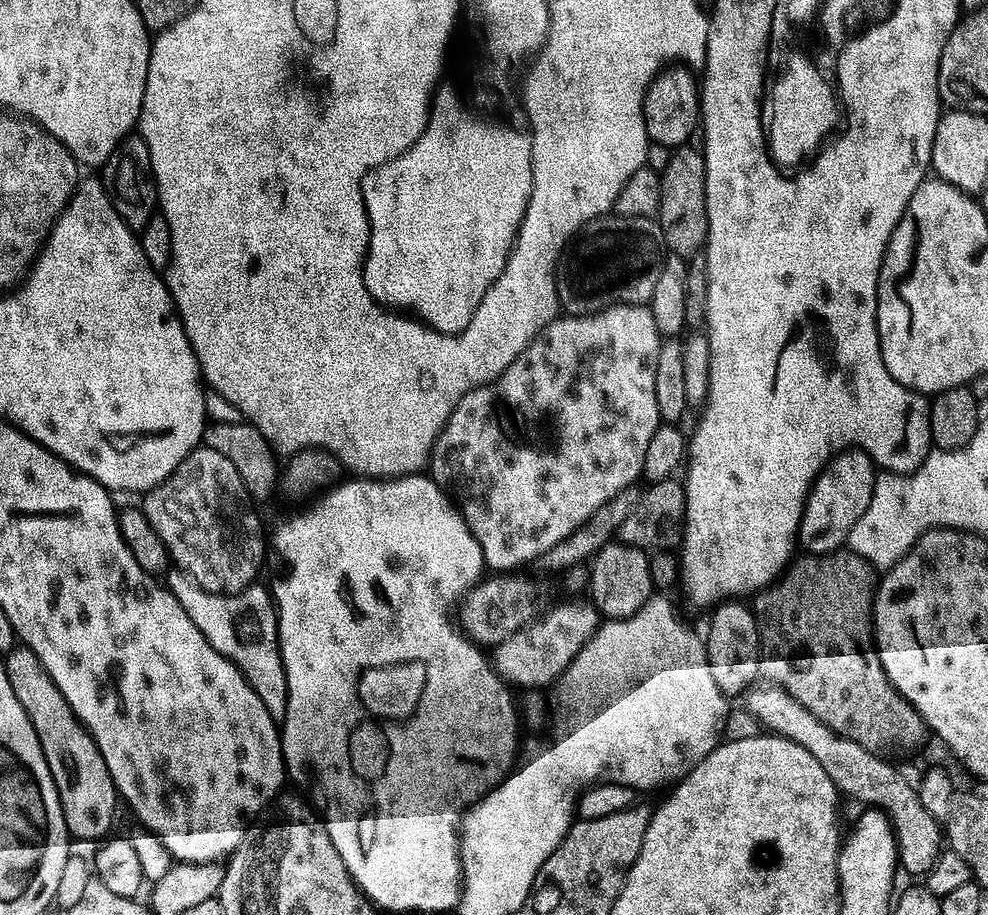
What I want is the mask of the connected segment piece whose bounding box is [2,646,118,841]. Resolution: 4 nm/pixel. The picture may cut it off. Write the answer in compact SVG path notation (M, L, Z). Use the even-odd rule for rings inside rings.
M23 646L13 647L3 657L2 667L6 670L10 690L14 690L14 698L22 702L22 710L26 710L30 726L34 726L34 734L38 734L42 754L58 790L69 837L103 841L109 835L107 832L116 814L118 797L114 782L110 778L110 770L106 770L106 762L102 762L102 754L94 738L86 731L74 710L70 710L66 698L62 698L62 690L54 686L50 674L46 674L46 670L30 649Z

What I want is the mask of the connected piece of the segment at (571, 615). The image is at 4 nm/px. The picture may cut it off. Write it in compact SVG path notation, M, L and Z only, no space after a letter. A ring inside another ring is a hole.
M576 598L569 600L572 600L569 604L560 604L549 612L547 609L539 618L525 628L511 632L502 643L491 649L492 667L505 684L520 690L540 690L544 688L543 684L551 685L559 679L584 643L595 634L602 623L602 617L597 612L595 604L591 602L579 604L576 601L579 599Z

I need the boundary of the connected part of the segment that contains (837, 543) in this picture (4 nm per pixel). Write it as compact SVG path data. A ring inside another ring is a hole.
M859 448L837 451L808 489L804 512L800 515L799 547L801 544L803 551L808 554L837 551L847 541L854 522L866 514L866 506L870 506L870 498L874 494L877 475L877 466Z

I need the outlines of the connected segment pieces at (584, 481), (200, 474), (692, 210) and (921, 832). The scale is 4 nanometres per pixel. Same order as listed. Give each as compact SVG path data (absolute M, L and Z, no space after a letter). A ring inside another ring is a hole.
M615 304L609 308L603 308L601 312L590 312L586 316L574 316L571 314L561 315L559 318L547 324L543 332L536 339L528 344L528 348L522 354L518 354L518 358L514 358L514 362L510 362L510 366L502 373L497 380L491 384L484 384L480 388L475 388L466 393L458 402L458 406L454 406L454 410L450 414L450 418L446 422L446 426L438 434L438 438L432 444L432 454L430 457L430 475L436 481L436 487L448 493L449 497L454 501L459 513L463 516L466 526L472 532L474 538L478 542L479 548L482 550L485 567L491 571L504 574L524 562L530 560L535 561L541 554L548 552L550 546L554 546L558 542L562 542L562 538L566 538L566 534L570 534L574 530L578 530L578 526L582 522L586 522L586 518L590 518L590 514L594 514L594 510L598 510L598 506L602 506L602 502L606 502L610 498L614 498L614 494L618 494L618 490L633 487L642 476L644 466L644 454L646 445L650 442L650 437L654 434L656 427L660 425L661 418L658 414L658 404L654 398L654 364L656 362L656 351L660 349L662 337L660 331L654 326L654 318L651 307L648 304Z
M197 446L190 455L182 461L174 471L165 478L164 481L158 485L157 488L152 489L143 497L144 504L142 503L142 511L145 518L148 520L150 526L154 528L158 534L158 538L162 540L168 551L168 559L175 567L183 571L189 579L191 579L202 590L217 592L218 595L234 595L236 592L242 591L248 585L251 585L256 575L261 575L262 565L266 560L266 532L260 529L260 520L252 513L253 501L250 499L249 492L244 487L242 478L239 477L238 470L226 455L218 453L217 450L207 448L205 446Z
M681 146L671 153L666 168L660 173L660 185L662 186L662 198L658 223L667 251L674 256L691 258L705 247L708 239L708 211L706 210L706 194L704 193L704 153L699 147Z
M756 682L743 693L744 708L773 736L781 736L790 742L798 742L810 754L814 754L818 766L830 774L837 793L857 800L860 806L880 809L892 824L896 836L899 867L912 876L927 877L928 871L940 857L942 851L942 826L939 821L922 806L920 794L915 783L912 784L892 764L884 761L883 755L858 746L845 736L839 736L830 726L823 724L806 706L771 682Z

